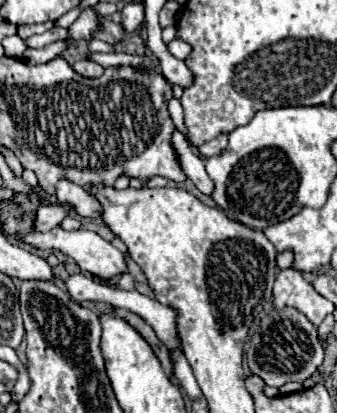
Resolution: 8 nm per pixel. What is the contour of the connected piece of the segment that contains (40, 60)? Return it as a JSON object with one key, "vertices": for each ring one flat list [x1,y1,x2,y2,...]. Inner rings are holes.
{"vertices":[[53,42,43,48,27,48,23,54,23,60,27,64,45,64,45,62,53,60,63,48,65,48,65,42]]}

